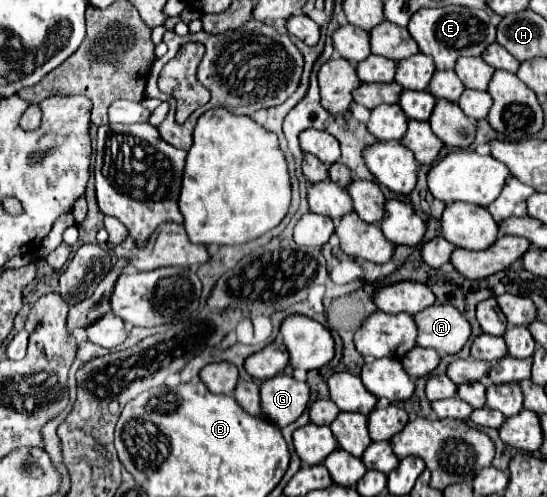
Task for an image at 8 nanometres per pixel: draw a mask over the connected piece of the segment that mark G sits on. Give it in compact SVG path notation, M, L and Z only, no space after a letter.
M278 374L260 384L262 412L278 428L284 428L298 420L310 400L310 388L306 382L298 382L288 374Z

